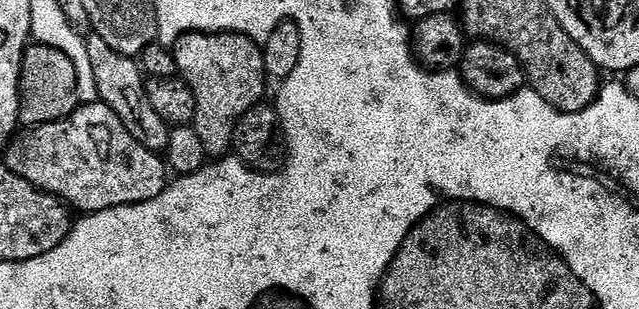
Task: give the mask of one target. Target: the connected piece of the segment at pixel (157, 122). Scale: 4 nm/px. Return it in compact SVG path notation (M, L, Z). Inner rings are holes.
M96 45L89 51L89 67L93 70L93 83L97 86L100 102L107 103L119 117L119 121L148 151L164 152L169 146L170 124L155 113L151 101L145 92L146 76L141 76L136 58L121 55L115 49Z

